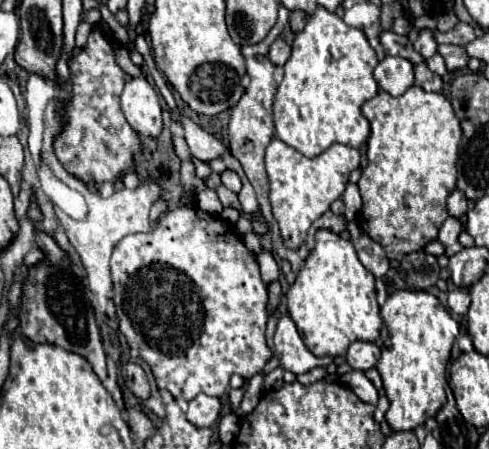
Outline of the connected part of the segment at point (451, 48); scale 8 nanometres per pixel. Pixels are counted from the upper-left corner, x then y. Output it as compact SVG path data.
M440 45L438 53L444 57L446 69L448 71L456 71L456 69L464 69L468 65L468 53L464 47L458 45Z

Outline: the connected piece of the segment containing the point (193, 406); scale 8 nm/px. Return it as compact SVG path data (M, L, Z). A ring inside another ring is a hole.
M200 393L190 401L186 419L196 427L214 427L220 417L220 399Z

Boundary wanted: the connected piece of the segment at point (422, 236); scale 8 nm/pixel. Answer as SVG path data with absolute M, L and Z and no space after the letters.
M412 85L404 95L400 97L392 97L390 93L386 91L380 91L376 97L368 99L364 105L362 105L362 113L364 117L370 121L370 137L368 137L368 167L362 171L360 175L360 181L358 181L358 189L360 189L360 195L362 195L362 201L364 201L364 207L362 207L362 229L376 241L384 247L388 259L396 259L400 261L404 255L412 253L412 251L420 251L424 249L430 241L434 241L438 237L438 229L440 225L446 221L448 217L448 211L446 211L446 197L456 189L456 159L458 159L458 143L462 139L462 129L460 129L460 121L454 113L454 107L452 103L442 95L442 93L426 93L422 87L418 85Z

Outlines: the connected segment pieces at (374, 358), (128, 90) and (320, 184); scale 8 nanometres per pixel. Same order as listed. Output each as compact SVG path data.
M354 341L346 353L346 361L356 371L368 371L378 363L380 347L376 343L366 341Z
M134 77L126 83L122 93L122 113L138 135L156 139L162 133L160 97L144 77Z
M278 137L266 147L266 171L270 177L270 203L274 219L280 225L282 239L286 247L298 249L306 241L310 225L330 209L330 205L342 197L348 175L360 165L360 151L348 145L334 143L318 157L304 157Z

